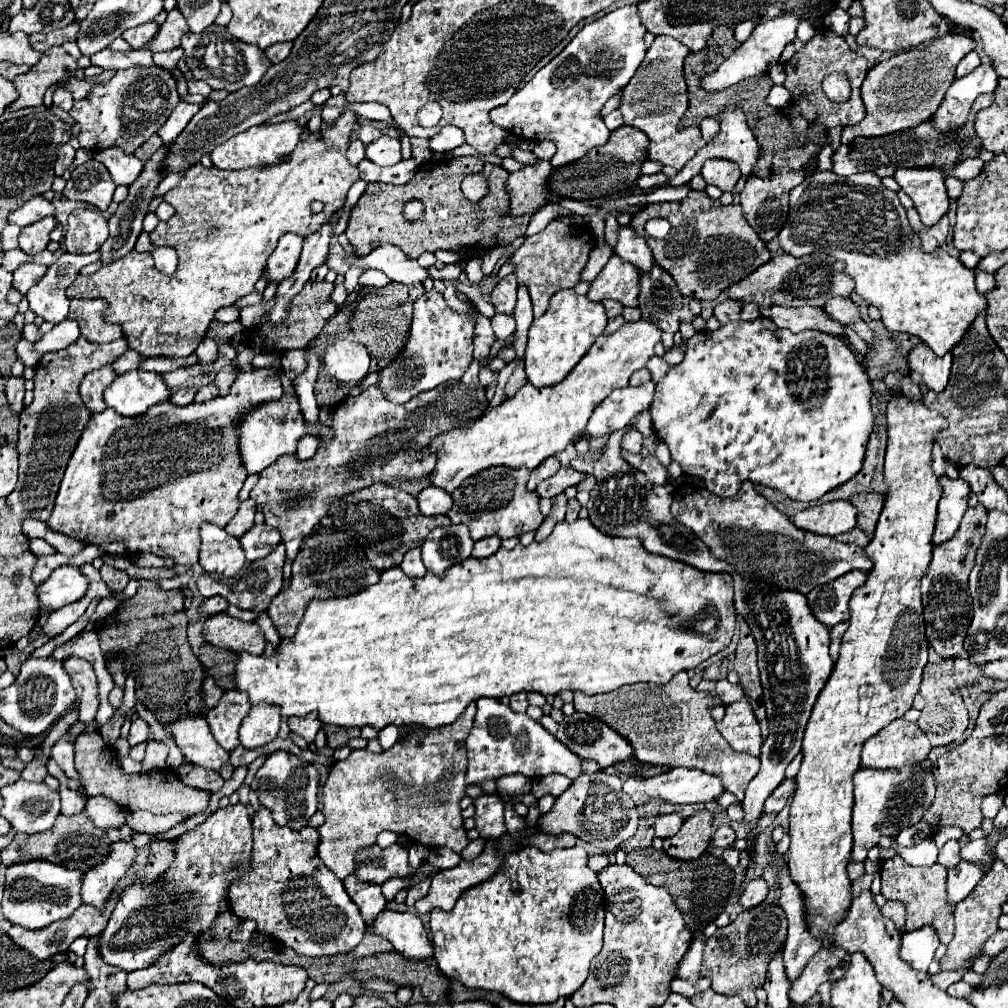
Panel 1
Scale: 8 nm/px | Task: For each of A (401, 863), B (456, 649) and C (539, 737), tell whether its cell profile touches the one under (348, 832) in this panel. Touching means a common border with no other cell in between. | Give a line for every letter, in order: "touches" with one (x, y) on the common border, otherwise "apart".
A: touches (356, 851)
B: touches (439, 726)
C: touches (466, 747)

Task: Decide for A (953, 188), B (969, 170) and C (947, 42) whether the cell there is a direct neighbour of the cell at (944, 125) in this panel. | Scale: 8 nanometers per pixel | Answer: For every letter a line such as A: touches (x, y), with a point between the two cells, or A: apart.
A: apart
B: apart
C: touches (941, 100)

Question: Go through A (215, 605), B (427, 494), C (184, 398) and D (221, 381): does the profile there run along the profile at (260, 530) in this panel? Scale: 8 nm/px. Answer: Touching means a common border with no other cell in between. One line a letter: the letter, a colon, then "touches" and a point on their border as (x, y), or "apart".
A: apart
B: apart
C: apart
D: apart

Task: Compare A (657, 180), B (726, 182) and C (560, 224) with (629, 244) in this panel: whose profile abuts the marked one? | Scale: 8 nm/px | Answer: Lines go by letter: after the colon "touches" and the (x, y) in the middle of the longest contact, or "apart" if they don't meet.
A: apart
B: apart
C: apart

